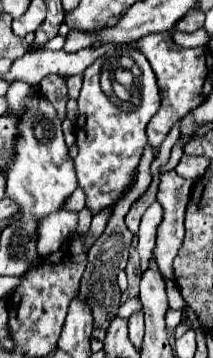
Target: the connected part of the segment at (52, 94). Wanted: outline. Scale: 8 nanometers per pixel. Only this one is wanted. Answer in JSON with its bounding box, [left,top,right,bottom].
[40,76,68,120]

